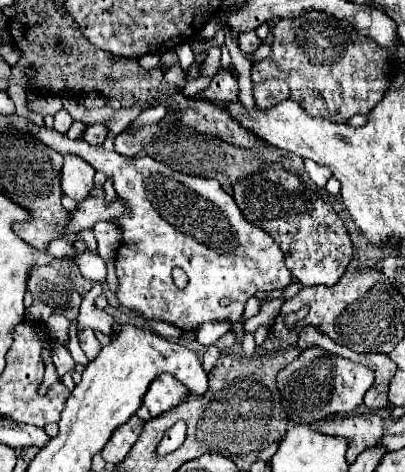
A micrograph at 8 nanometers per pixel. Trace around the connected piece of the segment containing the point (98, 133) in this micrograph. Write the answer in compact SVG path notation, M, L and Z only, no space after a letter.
M96 123L96 125L88 125L88 129L84 131L84 141L88 141L90 145L102 145L106 139L106 127Z

